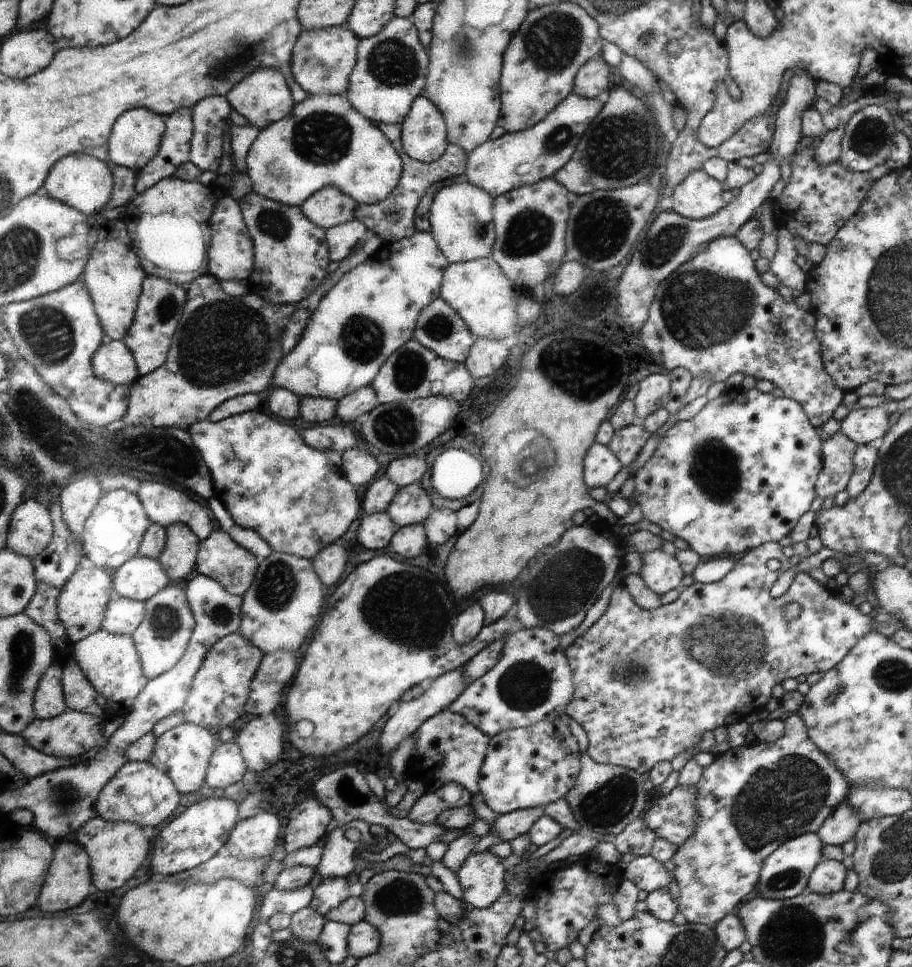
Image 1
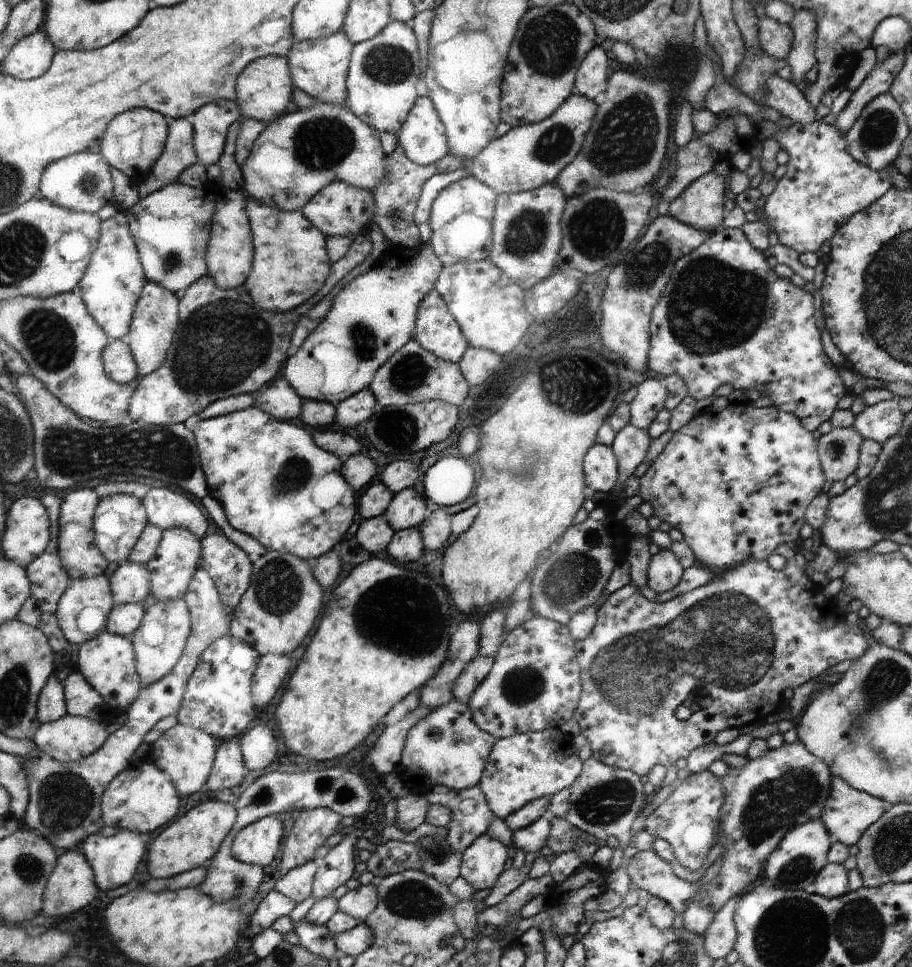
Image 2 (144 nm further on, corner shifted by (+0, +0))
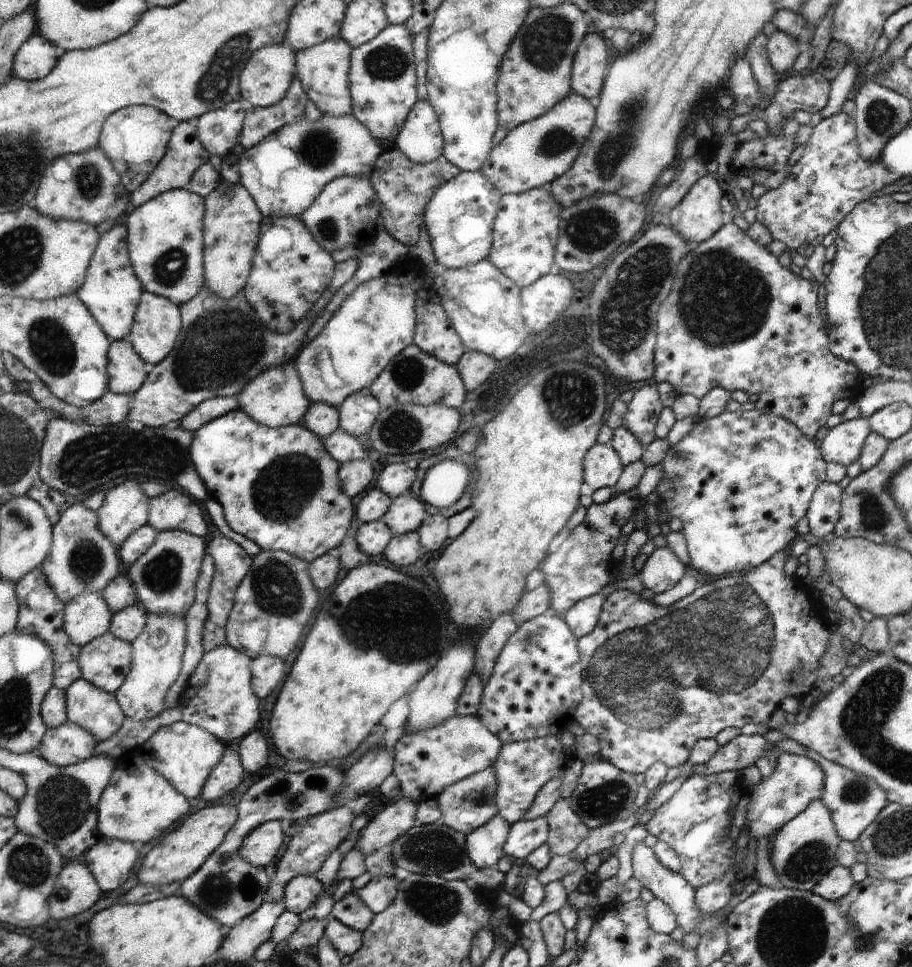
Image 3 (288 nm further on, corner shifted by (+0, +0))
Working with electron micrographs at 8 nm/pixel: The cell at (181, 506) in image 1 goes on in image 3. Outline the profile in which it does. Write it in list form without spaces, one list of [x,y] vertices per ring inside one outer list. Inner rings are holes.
[[[177,490],[151,498],[149,524],[159,532],[189,532],[201,538],[207,538],[209,534],[209,524],[201,504]]]

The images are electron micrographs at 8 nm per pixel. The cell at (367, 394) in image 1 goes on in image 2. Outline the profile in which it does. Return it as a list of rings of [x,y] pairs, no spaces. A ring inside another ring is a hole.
[[[371,388],[363,390],[351,398],[347,396],[343,400],[343,404],[337,406],[337,410],[339,410],[337,428],[343,428],[343,430],[355,428],[355,426],[363,424],[365,420],[371,420],[371,416],[377,412],[377,408],[379,408],[379,400],[371,392]]]

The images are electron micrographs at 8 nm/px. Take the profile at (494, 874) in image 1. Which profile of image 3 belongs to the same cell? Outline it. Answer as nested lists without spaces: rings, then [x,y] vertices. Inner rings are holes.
[[[495,816],[483,828],[467,836],[467,852],[477,870],[491,870],[501,864],[505,854],[505,844],[511,834],[511,824],[503,816]]]

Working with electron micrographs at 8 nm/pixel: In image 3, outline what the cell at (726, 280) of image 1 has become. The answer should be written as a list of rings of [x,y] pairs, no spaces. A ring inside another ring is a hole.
[[[733,222],[725,224],[719,232],[715,232],[715,236],[711,236],[709,240],[695,244],[679,262],[677,262],[677,270],[673,274],[673,284],[671,284],[671,292],[667,294],[667,298],[659,304],[659,310],[655,312],[655,350],[653,350],[653,364],[655,364],[655,372],[653,372],[653,380],[655,384],[659,382],[669,382],[679,396],[681,394],[691,394],[695,398],[703,398],[709,390],[713,388],[723,388],[729,394],[733,390],[743,390],[745,394],[749,394],[751,398],[755,398],[759,402],[757,410],[761,414],[775,414],[779,418],[785,418],[789,422],[793,422],[807,438],[815,440],[815,432],[825,424],[827,416],[831,414],[831,404],[845,398],[849,402],[853,402],[859,394],[853,394],[853,386],[857,382],[857,370],[855,364],[851,362],[843,362],[841,358],[835,358],[835,354],[831,350],[827,350],[827,338],[825,330],[823,330],[823,322],[819,318],[817,312],[817,282],[809,282],[803,280],[801,276],[791,274],[787,268],[781,268],[779,262],[775,260],[775,256],[769,254],[769,250],[765,250],[763,246],[759,246],[747,232],[739,230]]]

